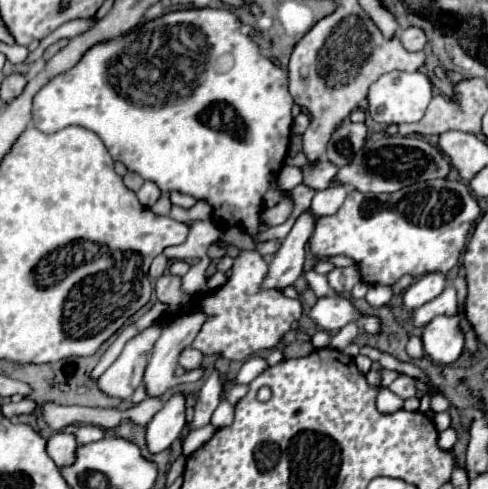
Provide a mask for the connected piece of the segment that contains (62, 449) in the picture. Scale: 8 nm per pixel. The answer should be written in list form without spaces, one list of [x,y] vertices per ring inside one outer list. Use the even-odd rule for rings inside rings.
[[[59,431],[47,439],[47,455],[57,465],[69,465],[69,461],[73,461],[73,449],[77,449],[77,441],[65,431]]]

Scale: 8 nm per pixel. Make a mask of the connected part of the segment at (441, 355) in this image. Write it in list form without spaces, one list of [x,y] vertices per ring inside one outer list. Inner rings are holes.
[[[457,311],[449,317],[435,317],[423,327],[423,347],[427,357],[435,363],[453,363],[463,353],[463,331],[459,327],[461,319],[463,313]]]

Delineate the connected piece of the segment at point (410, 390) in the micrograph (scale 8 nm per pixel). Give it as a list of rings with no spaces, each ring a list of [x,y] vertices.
[[[399,375],[399,377],[389,385],[389,389],[391,389],[395,395],[399,395],[401,399],[409,399],[409,397],[413,397],[413,395],[417,393],[415,381],[413,381],[411,377],[407,377],[407,375]]]

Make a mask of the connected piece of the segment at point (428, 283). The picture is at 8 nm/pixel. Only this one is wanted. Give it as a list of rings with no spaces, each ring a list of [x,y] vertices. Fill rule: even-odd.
[[[425,273],[421,277],[417,277],[409,289],[405,289],[403,293],[403,305],[409,313],[413,313],[417,307],[429,303],[431,299],[435,299],[443,289],[445,289],[447,281],[443,273]]]

